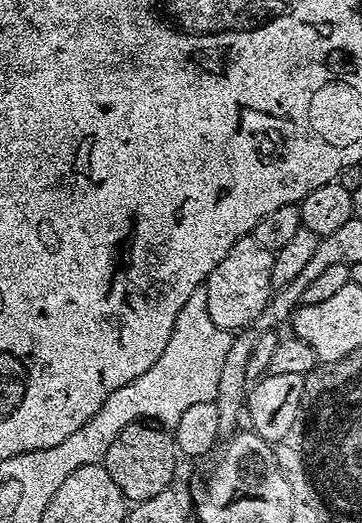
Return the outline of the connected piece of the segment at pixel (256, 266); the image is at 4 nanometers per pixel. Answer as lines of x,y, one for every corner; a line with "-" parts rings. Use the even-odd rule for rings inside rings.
252,235
240,237
219,259
219,267
211,271
203,286
207,295
207,311
215,322
215,327
223,327
230,331
240,331
252,326
253,320
267,307
275,290
271,283
271,263
273,253
267,247
259,247

